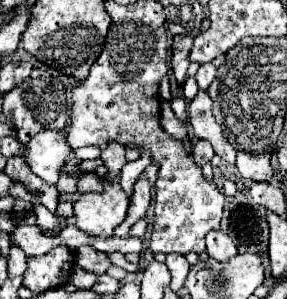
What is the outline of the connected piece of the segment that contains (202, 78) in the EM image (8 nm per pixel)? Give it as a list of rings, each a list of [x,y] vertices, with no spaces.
[[[211,62],[201,64],[201,68],[197,72],[197,84],[199,84],[199,88],[209,88],[209,84],[215,78],[215,72],[217,72],[217,68]]]

